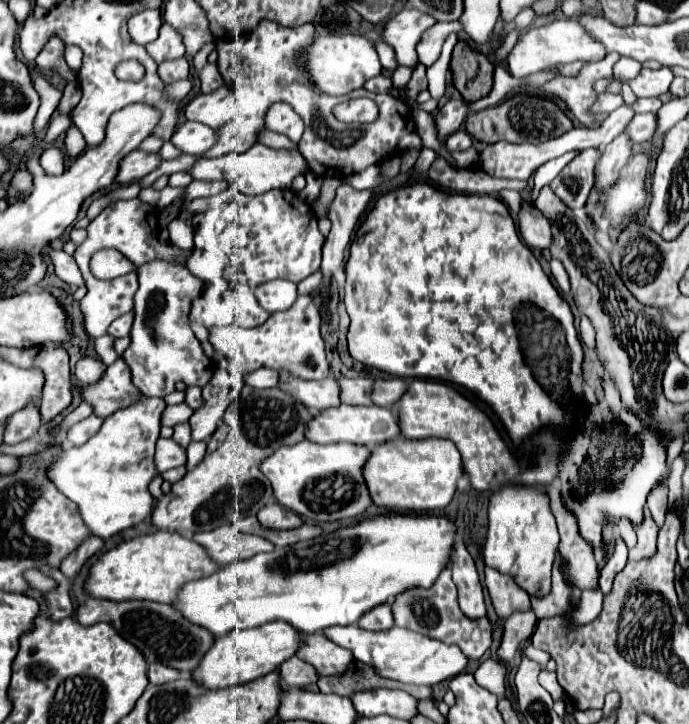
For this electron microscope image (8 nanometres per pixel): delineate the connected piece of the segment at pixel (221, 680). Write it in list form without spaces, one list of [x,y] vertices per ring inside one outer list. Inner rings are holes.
[[[268,622],[252,630],[232,630],[232,634],[216,638],[212,650],[208,650],[208,656],[204,656],[204,662],[200,662],[200,670],[192,672],[192,678],[210,688],[238,686],[276,670],[282,662],[298,652],[302,642],[304,634],[294,626],[288,626],[288,622]]]

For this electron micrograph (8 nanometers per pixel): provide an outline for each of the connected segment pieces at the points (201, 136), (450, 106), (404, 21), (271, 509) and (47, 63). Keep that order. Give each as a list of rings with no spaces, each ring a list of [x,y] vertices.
[[[184,122],[176,128],[170,140],[186,154],[202,154],[216,144],[218,134],[214,128],[204,126],[202,122]]]
[[[450,100],[436,112],[434,118],[436,118],[436,128],[438,128],[438,138],[442,144],[448,134],[456,132],[466,122],[468,114],[470,114],[470,102],[462,104],[462,100]]]
[[[410,8],[396,14],[392,20],[386,22],[382,38],[396,50],[396,58],[402,66],[414,66],[418,60],[416,46],[422,34],[436,24],[436,18],[424,14],[422,10]]]
[[[278,502],[264,506],[258,512],[258,520],[262,526],[274,528],[274,530],[290,530],[290,528],[298,528],[302,524],[300,516],[296,516],[292,510],[280,506]]]
[[[50,36],[44,48],[40,50],[36,58],[36,66],[42,72],[56,70],[66,82],[76,82],[76,76],[70,72],[70,68],[64,62],[64,42],[58,36]]]

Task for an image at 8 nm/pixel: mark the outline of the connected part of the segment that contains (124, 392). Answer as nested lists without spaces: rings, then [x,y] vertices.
[[[118,358],[114,366],[108,366],[102,378],[90,386],[82,388],[82,402],[88,402],[100,418],[106,418],[108,414],[116,412],[120,406],[128,406],[128,402],[134,402],[140,392],[132,386],[128,366],[124,366],[124,360]]]

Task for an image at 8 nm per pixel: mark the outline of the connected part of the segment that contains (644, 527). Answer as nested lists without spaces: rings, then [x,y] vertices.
[[[644,508],[644,520],[636,526],[636,534],[638,534],[638,544],[630,550],[630,560],[632,558],[646,558],[652,556],[656,552],[656,534],[658,534],[658,526],[650,514],[648,508]]]

